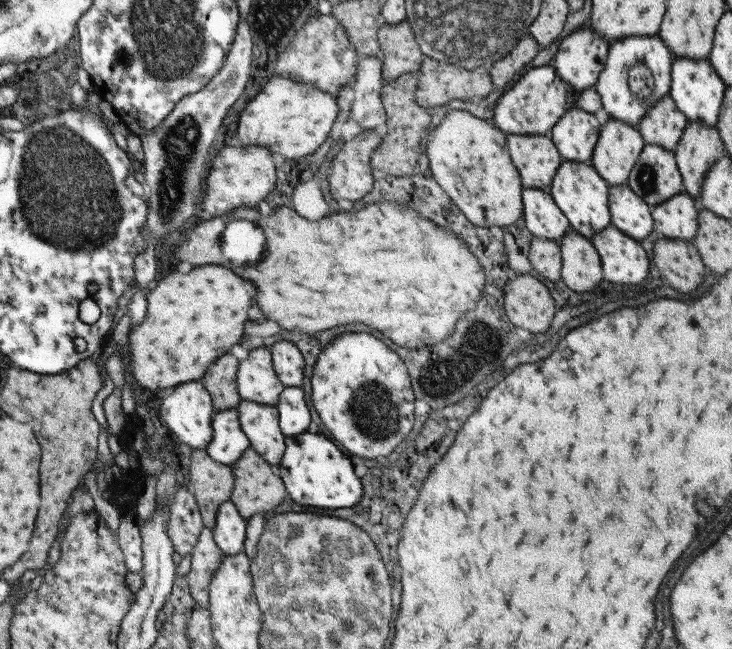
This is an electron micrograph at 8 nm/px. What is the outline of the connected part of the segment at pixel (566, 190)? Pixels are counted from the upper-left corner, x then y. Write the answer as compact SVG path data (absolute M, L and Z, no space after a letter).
M564 159L560 168L556 170L548 192L569 220L571 229L578 234L582 234L584 238L591 239L594 234L611 224L608 200L609 188L606 180L598 174L589 162L574 162Z

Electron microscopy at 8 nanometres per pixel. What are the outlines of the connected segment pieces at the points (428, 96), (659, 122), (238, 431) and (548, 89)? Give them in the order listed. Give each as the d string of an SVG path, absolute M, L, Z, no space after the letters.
M425 55L422 58L419 70L416 72L419 82L414 99L416 99L418 105L429 108L444 106L454 99L468 101L486 98L495 89L494 83L492 83L492 79L489 76L489 70L488 66L482 65L478 65L473 69L465 69L447 62L444 58L436 61L436 59Z
M666 94L644 114L638 128L645 144L656 144L674 153L686 126L688 118L678 110L673 98Z
M238 409L217 411L213 417L214 437L207 447L207 454L225 465L238 462L251 448L248 436L242 431Z
M552 64L550 66L538 66L538 68L532 68L498 99L497 105L494 107L492 121L506 134L549 136L554 124L568 110L576 107L576 100L579 96L578 90L574 90L568 82L564 82L562 78L556 75Z

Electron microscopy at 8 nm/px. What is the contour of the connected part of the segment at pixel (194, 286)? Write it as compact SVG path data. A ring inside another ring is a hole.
M218 264L193 267L190 274L169 273L148 296L146 320L130 334L132 366L128 372L142 384L140 387L154 391L202 380L214 360L242 342L254 296L254 284Z

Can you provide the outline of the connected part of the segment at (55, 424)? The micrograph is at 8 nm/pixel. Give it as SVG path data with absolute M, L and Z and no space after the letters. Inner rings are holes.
M88 358L78 362L76 366L72 366L70 370L66 370L62 374L40 374L13 365L9 367L8 382L4 386L4 412L8 412L18 422L30 424L36 432L36 438L38 438L40 446L42 446L42 466L40 466L42 506L40 506L40 512L38 512L38 522L36 522L34 538L30 542L30 550L18 560L18 564L14 564L10 568L10 572L6 570L6 574L2 574L6 578L6 582L10 580L10 586L14 586L18 582L22 572L26 572L26 570L42 571L42 568L47 564L48 550L52 548L54 538L57 538L56 534L58 534L59 525L61 524L60 518L66 511L68 501L82 484L86 473L90 471L96 461L98 438L102 430L101 424L96 422L96 418L92 413L92 400L96 398L96 394L102 388L102 374L100 374L101 371L98 365L98 362L93 362Z

